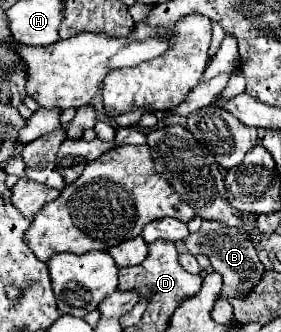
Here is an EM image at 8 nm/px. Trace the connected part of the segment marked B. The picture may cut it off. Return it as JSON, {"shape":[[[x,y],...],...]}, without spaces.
{"shape":[[[205,220],[197,232],[193,232],[185,238],[185,246],[189,252],[205,252],[213,270],[221,274],[223,286],[217,296],[219,300],[231,300],[231,298],[245,296],[249,290],[255,288],[255,284],[259,284],[259,280],[265,274],[265,268],[263,268],[261,260],[257,258],[257,250],[253,246],[251,238],[241,228],[231,228],[221,222]]]}

